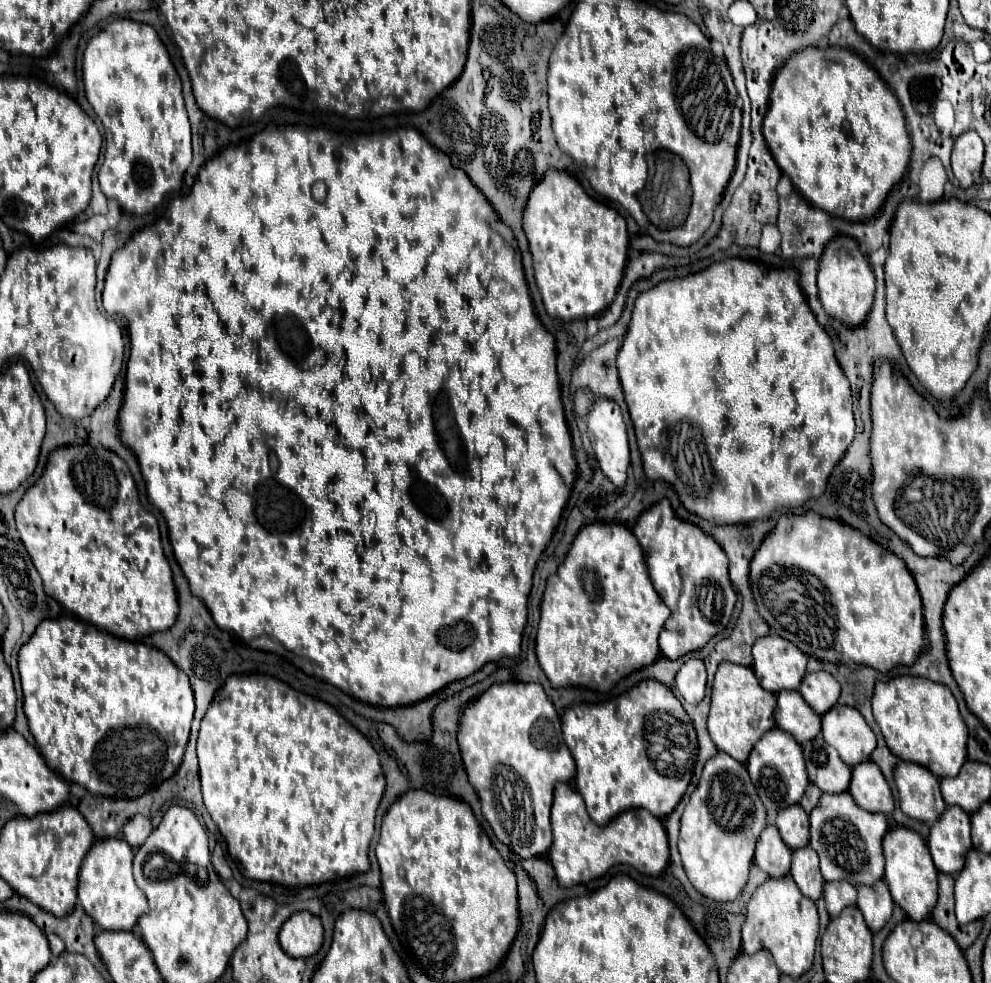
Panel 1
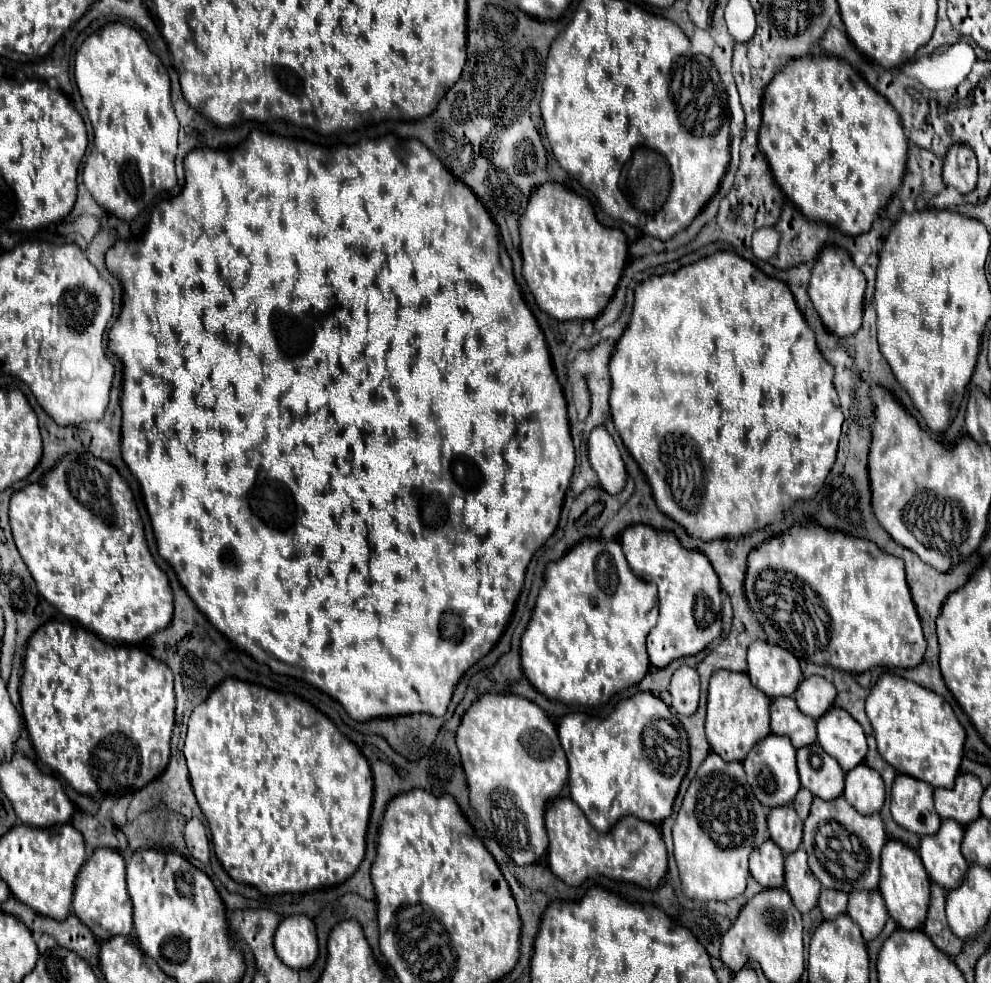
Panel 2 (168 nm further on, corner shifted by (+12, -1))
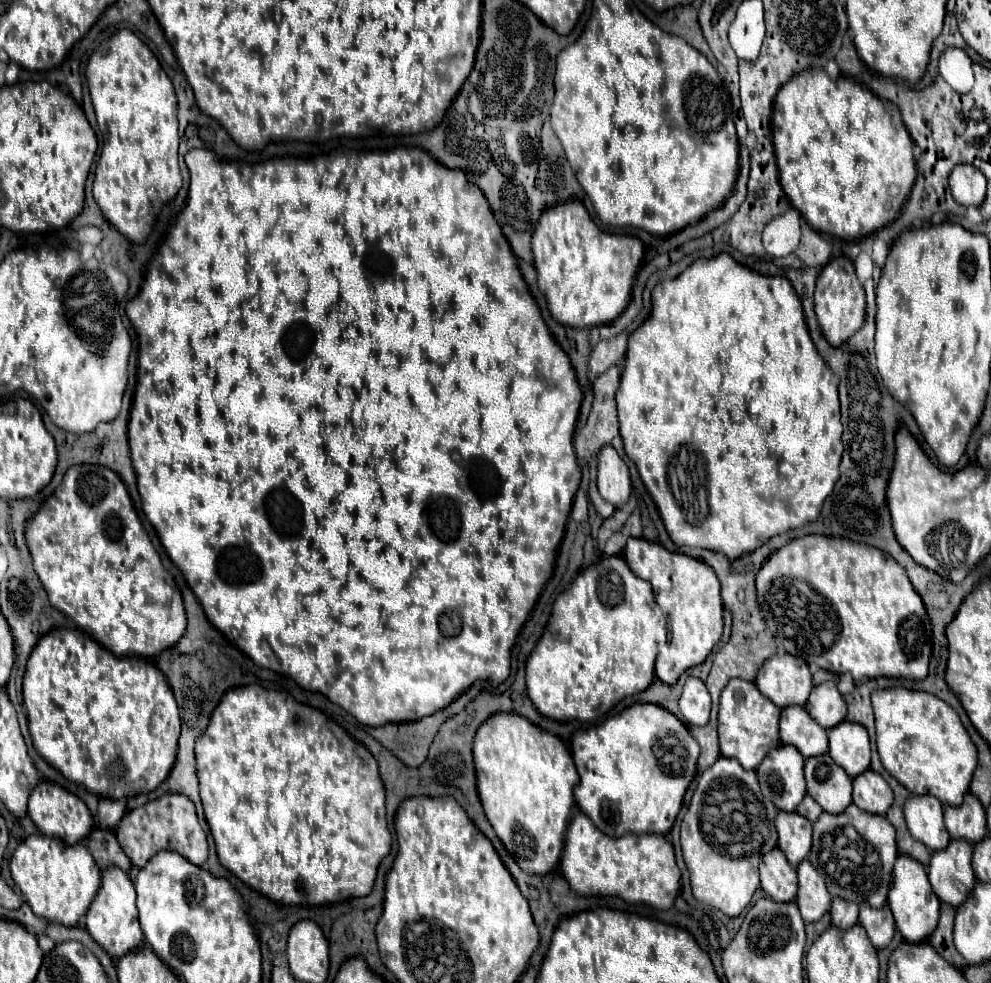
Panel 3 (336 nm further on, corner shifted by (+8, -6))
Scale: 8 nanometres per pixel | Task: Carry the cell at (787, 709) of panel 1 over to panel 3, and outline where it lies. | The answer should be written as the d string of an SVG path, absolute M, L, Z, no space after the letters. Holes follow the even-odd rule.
M801 706L781 710L781 742L795 746L805 758L827 752L827 730L821 728Z

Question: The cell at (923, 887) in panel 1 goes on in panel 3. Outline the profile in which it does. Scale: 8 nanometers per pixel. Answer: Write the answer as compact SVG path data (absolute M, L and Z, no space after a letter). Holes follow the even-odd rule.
M899 854L895 868L893 868L893 884L889 890L889 908L895 916L895 926L903 934L907 942L925 942L933 928L937 928L937 916L939 916L939 898L931 892L931 884L927 880L927 872L923 864L917 864L911 856Z

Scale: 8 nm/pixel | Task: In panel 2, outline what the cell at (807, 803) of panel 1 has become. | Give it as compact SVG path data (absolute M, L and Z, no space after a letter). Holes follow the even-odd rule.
M799 789L799 793L795 795L795 801L793 801L793 807L795 807L795 811L797 811L797 815L801 817L801 819L805 819L807 815L809 815L809 807L811 807L811 799L813 799L813 795L811 795L811 791L807 791L807 789Z

